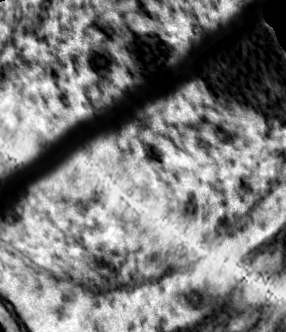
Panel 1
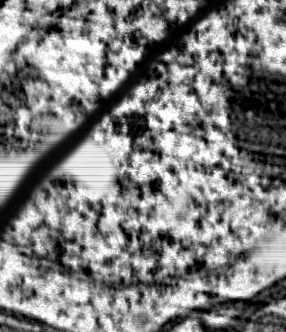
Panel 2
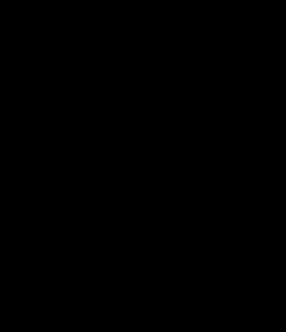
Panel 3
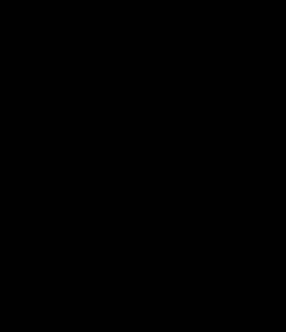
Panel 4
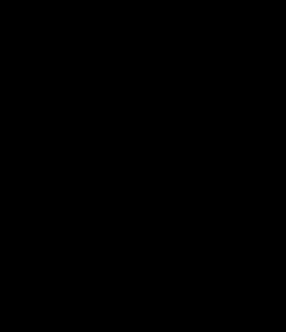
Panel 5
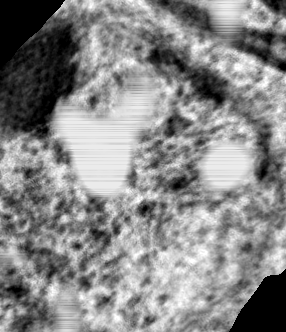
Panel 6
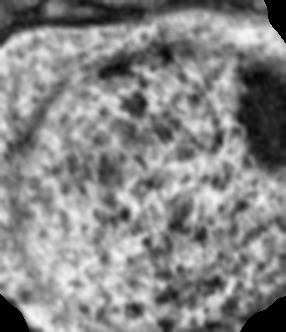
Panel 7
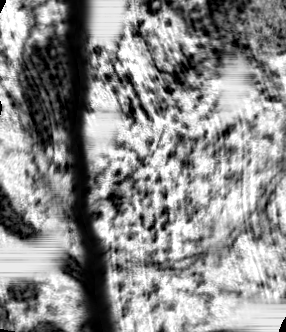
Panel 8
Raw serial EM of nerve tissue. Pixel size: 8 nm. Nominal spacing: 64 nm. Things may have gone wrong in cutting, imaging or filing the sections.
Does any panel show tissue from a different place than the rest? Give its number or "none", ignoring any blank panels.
none

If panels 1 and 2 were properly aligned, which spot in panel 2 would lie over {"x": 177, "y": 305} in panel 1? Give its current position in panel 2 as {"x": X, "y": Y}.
{"x": 123, "y": 320}

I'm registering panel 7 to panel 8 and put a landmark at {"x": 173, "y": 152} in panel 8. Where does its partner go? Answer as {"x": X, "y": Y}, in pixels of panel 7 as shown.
{"x": 126, "y": 217}

